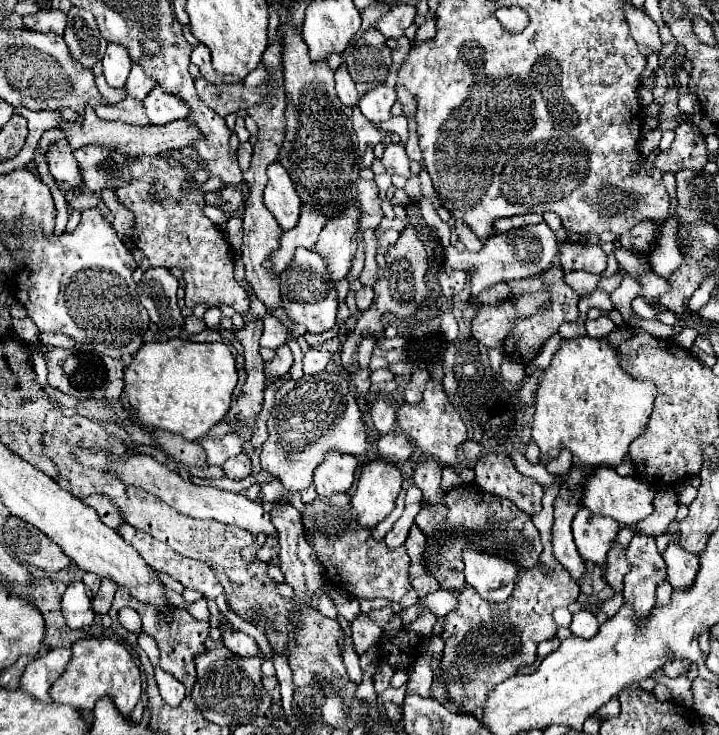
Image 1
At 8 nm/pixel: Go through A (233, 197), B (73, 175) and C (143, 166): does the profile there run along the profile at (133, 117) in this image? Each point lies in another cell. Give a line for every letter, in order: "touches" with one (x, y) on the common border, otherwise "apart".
A: apart
B: apart
C: apart

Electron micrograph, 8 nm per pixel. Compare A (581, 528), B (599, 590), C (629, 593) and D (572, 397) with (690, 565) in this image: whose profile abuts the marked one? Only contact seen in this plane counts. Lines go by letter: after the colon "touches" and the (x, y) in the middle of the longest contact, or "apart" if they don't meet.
A: apart
B: apart
C: touches (665, 567)
D: apart

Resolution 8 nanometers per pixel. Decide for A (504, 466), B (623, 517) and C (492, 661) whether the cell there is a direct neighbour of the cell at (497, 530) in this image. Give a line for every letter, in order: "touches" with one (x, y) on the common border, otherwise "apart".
A: touches (502, 497)
B: apart
C: touches (540, 541)

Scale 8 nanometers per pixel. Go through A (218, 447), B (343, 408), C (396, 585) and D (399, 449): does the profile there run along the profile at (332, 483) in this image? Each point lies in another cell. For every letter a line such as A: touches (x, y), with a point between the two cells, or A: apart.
A: apart
B: touches (336, 450)
C: touches (332, 495)
D: apart

